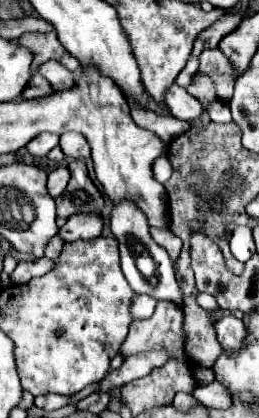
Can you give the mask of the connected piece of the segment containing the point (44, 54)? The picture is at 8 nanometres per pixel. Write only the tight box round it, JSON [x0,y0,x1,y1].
[17,31,79,71]

